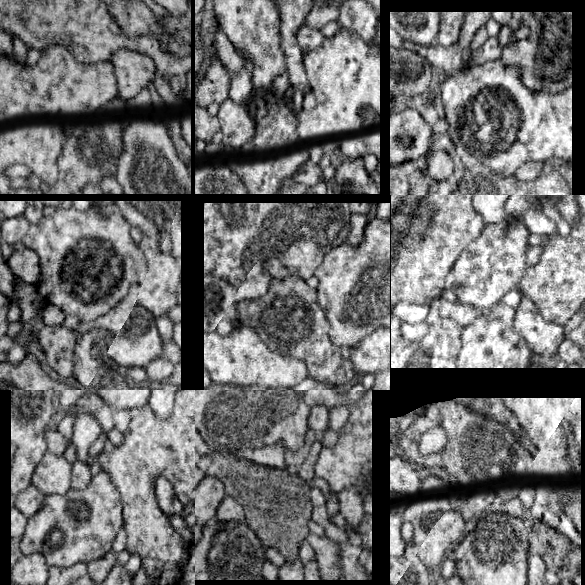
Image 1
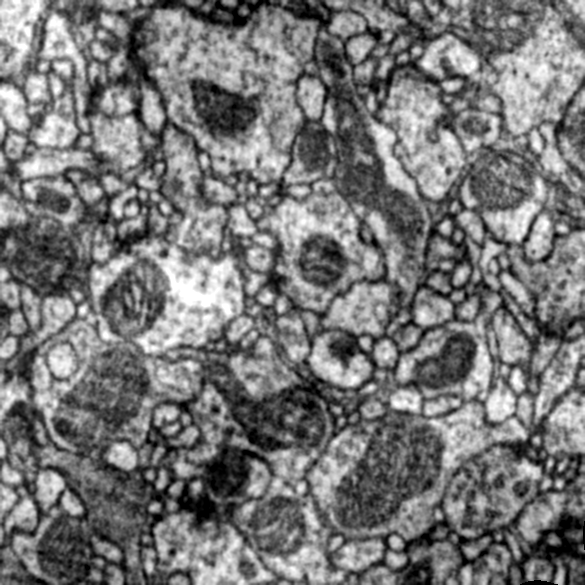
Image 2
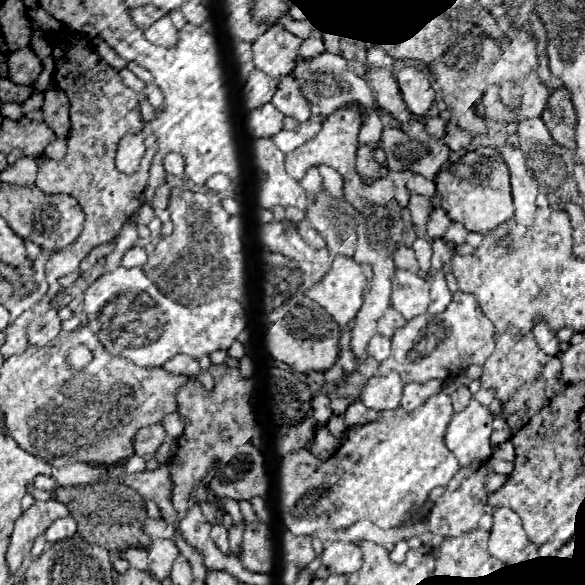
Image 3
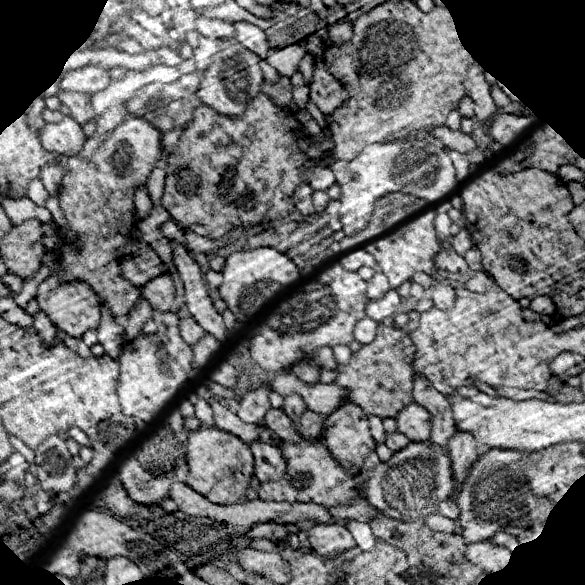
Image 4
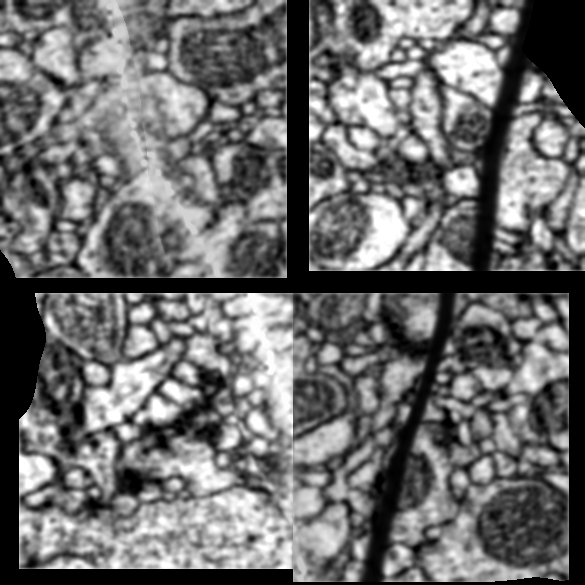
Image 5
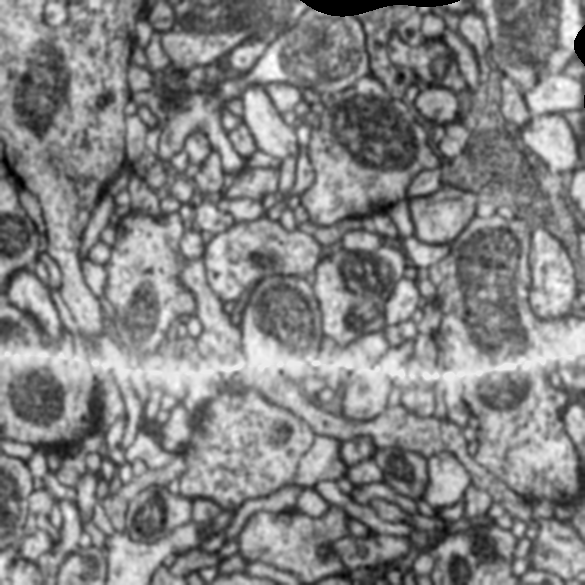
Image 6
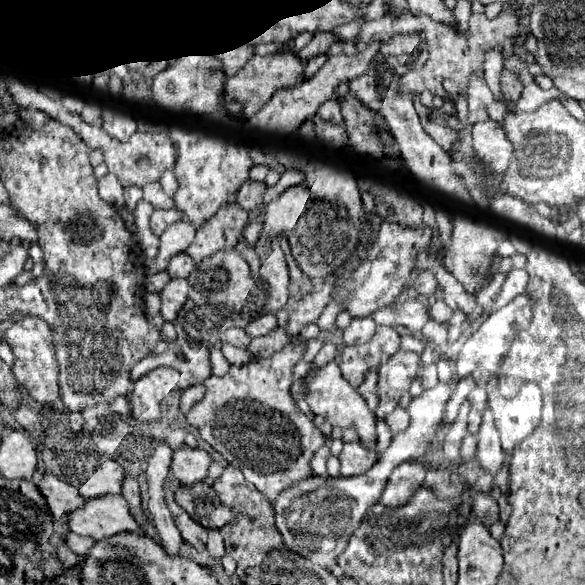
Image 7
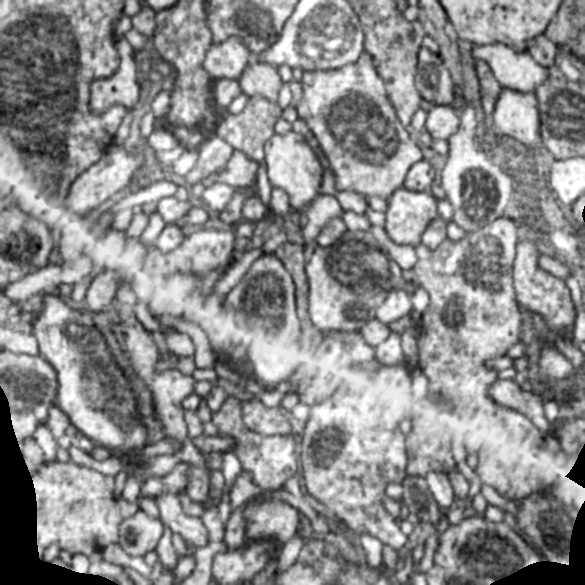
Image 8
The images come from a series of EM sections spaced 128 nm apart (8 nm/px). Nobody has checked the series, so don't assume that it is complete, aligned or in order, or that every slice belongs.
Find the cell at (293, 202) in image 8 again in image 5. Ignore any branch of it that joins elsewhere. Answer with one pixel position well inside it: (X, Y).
(133, 381)

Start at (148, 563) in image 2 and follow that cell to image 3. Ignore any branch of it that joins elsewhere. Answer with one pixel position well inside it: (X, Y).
(182, 575)

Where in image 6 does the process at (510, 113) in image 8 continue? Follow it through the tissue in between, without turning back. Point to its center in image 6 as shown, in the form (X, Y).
(549, 136)

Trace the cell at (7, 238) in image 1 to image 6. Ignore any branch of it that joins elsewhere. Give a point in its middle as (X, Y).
(207, 216)

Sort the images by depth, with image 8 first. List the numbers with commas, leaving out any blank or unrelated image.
8, 7, 6, 5, 4, 3, 1, 2

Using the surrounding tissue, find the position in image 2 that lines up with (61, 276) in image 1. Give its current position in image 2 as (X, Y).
(284, 267)

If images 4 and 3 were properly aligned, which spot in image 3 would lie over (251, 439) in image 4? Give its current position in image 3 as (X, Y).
(420, 189)

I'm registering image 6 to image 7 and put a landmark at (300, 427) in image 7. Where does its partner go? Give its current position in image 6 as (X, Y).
(323, 133)

